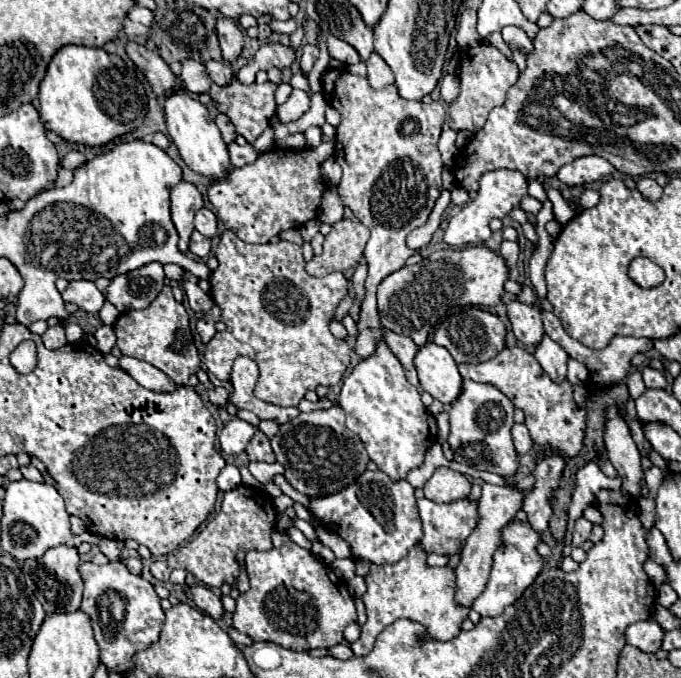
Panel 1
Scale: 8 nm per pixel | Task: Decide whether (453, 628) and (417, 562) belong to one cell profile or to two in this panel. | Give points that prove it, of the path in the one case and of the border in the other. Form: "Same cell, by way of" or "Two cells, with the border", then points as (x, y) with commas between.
Same cell, by way of (441, 623), (437, 616)

